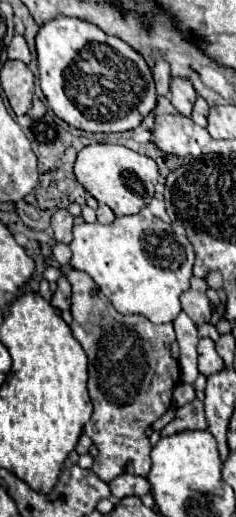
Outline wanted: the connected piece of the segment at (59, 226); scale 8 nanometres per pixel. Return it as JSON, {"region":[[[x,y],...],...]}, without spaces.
{"region":[[[57,210],[51,216],[51,228],[55,232],[55,240],[61,244],[71,244],[73,240],[73,216],[67,210]]]}

